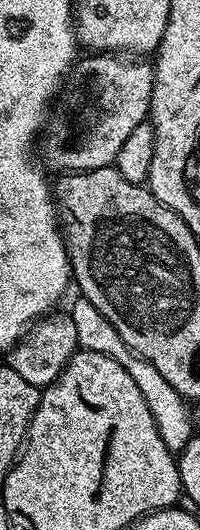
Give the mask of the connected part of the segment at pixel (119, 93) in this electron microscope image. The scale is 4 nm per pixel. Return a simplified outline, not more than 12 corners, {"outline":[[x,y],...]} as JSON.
{"outline":[[86,54],[42,140],[67,173],[111,167],[147,123],[154,69]]}

